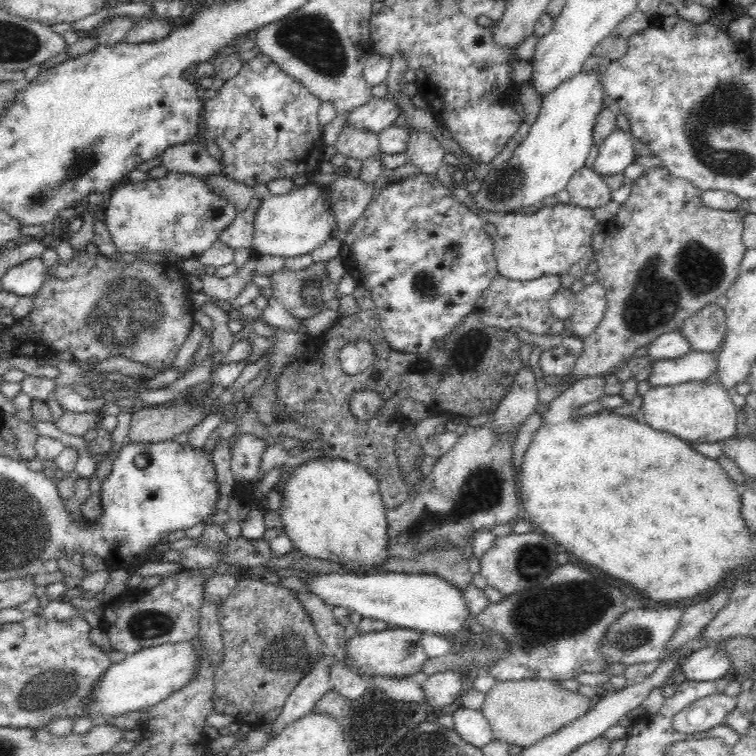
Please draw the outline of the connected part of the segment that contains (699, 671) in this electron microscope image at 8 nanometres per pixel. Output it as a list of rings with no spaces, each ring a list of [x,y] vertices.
[[[707,644],[686,656],[679,671],[692,681],[722,680],[733,667],[730,655],[721,647]]]

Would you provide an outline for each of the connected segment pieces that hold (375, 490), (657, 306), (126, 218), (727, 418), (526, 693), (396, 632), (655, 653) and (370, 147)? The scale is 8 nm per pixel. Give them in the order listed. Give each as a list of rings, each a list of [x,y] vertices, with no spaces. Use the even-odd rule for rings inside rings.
[[[324,454],[324,456],[317,456],[311,460],[305,461],[303,464],[292,468],[289,470],[290,476],[285,482],[284,489],[280,492],[281,494],[281,506],[280,517],[283,524],[282,529],[291,538],[293,546],[310,557],[316,557],[322,560],[329,560],[332,562],[337,562],[338,564],[343,564],[346,568],[353,568],[353,570],[358,570],[358,568],[363,568],[363,570],[374,570],[378,568],[382,562],[388,560],[388,553],[386,553],[386,515],[384,515],[384,503],[382,503],[382,497],[380,497],[378,481],[370,475],[364,468],[358,467],[356,464],[347,462],[346,459],[342,458],[330,458]]]
[[[663,166],[646,168],[630,186],[630,196],[620,206],[621,211],[604,223],[605,242],[594,252],[598,263],[595,276],[606,289],[607,309],[594,333],[583,338],[583,351],[569,374],[572,378],[610,374],[640,346],[649,345],[664,332],[681,331],[681,325],[690,316],[726,294],[739,275],[745,256],[741,211],[707,208],[697,186],[672,176]]]
[[[168,172],[162,178],[140,182],[126,182],[106,195],[103,203],[105,219],[102,220],[116,247],[125,258],[141,258],[145,253],[172,253],[178,262],[198,259],[237,216],[233,204],[216,195],[198,176]]]
[[[696,380],[651,388],[641,402],[642,419],[656,430],[669,432],[686,442],[718,442],[733,436],[737,425],[737,407],[731,399],[731,391],[722,384],[707,383],[705,380]]]
[[[545,679],[497,682],[485,694],[481,709],[492,727],[494,739],[522,748],[528,747],[587,714],[590,711],[589,698],[578,691],[567,690],[559,683]]]
[[[390,628],[383,631],[352,633],[347,644],[345,664],[358,675],[382,677],[418,676],[428,655],[422,649],[420,632],[412,629]]]
[[[662,606],[660,608],[632,609],[610,625],[599,644],[599,653],[610,663],[632,665],[646,662],[657,663],[665,652],[667,642],[682,618],[683,607]]]
[[[345,125],[334,144],[336,153],[346,158],[355,158],[364,162],[368,157],[380,157],[381,150],[377,141],[377,133],[366,129],[354,129]]]

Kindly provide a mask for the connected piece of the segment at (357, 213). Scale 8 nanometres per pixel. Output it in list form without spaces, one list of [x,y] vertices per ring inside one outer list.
[[[341,170],[339,177],[325,189],[328,190],[328,201],[332,204],[332,213],[338,221],[333,237],[344,242],[348,231],[356,225],[373,200],[374,184],[365,184],[355,175]]]

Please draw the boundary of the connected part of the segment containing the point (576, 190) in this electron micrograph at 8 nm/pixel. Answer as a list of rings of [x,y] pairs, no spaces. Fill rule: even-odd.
[[[582,167],[566,185],[570,202],[581,208],[603,207],[611,201],[611,191],[602,177],[593,169]]]

